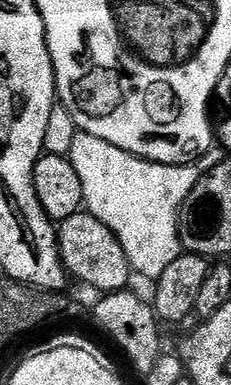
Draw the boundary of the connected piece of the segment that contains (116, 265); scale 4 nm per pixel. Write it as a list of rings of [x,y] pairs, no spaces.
[[[82,209],[74,217],[63,220],[58,227],[58,238],[60,241],[60,260],[64,263],[64,270],[68,272],[73,280],[85,283],[88,287],[93,287],[96,293],[107,293],[109,291],[123,291],[129,286],[128,278],[133,278],[134,272],[118,237],[98,217],[88,214]]]

